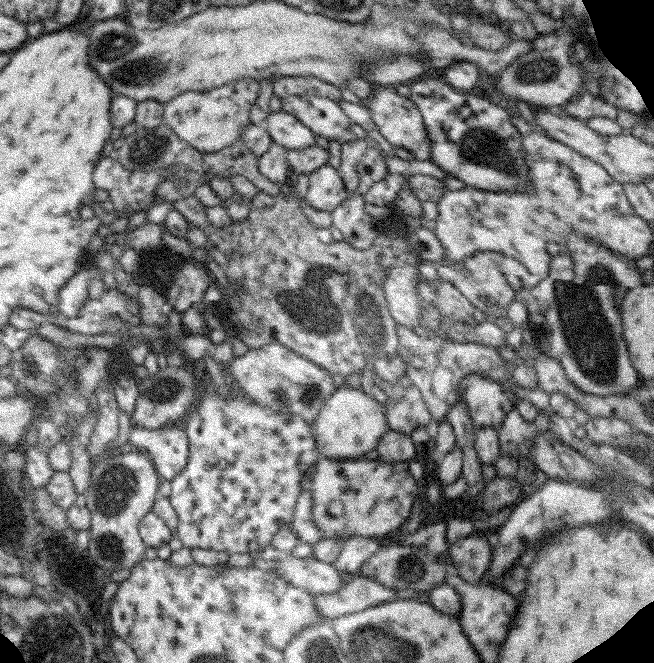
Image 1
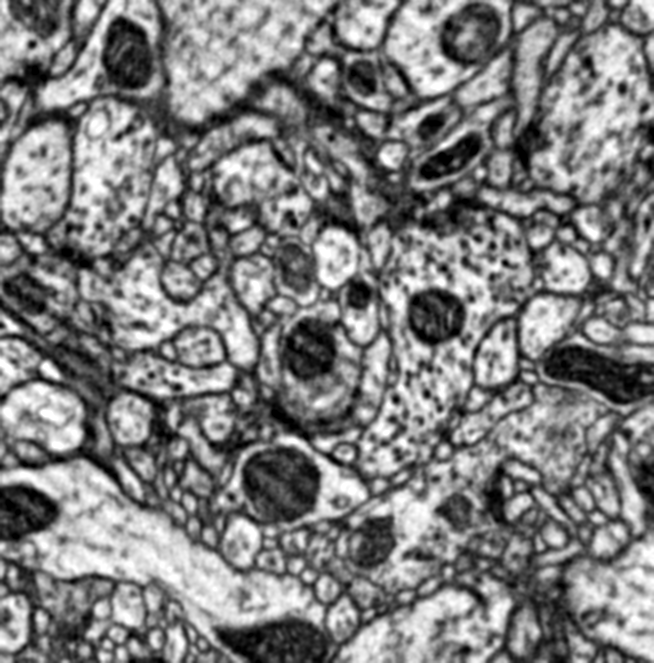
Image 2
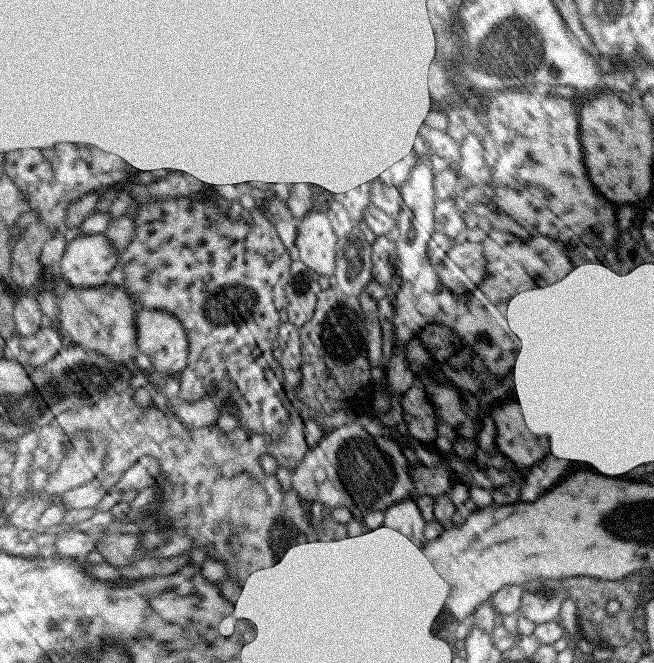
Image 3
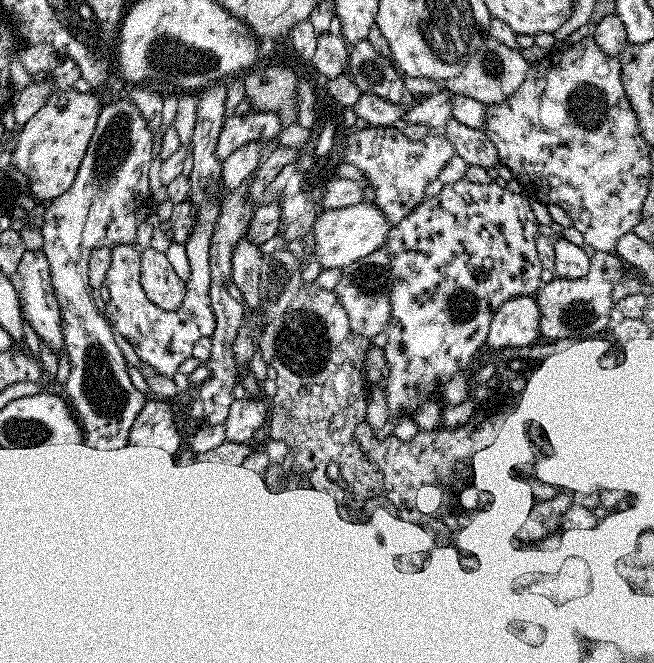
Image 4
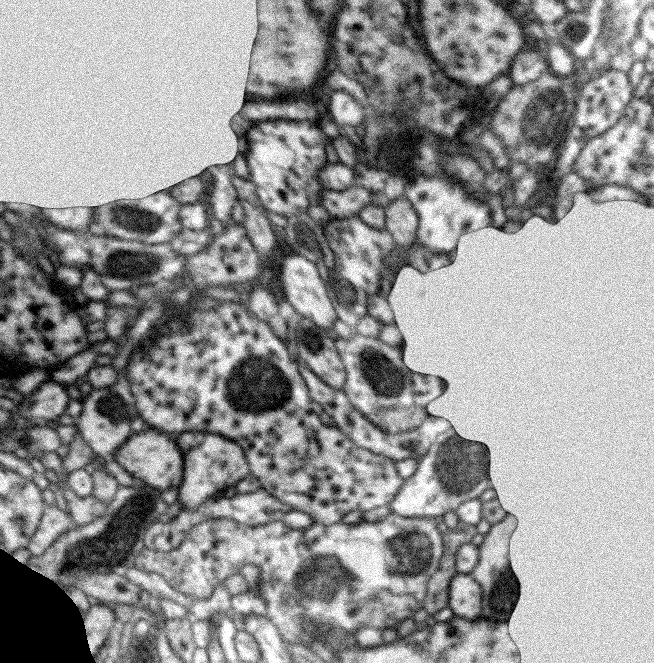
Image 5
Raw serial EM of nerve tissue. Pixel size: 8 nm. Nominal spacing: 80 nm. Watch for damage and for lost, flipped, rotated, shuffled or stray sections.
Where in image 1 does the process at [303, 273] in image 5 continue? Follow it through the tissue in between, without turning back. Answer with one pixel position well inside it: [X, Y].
[350, 425]

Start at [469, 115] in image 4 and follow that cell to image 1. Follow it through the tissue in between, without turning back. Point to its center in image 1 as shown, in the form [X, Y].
[357, 595]

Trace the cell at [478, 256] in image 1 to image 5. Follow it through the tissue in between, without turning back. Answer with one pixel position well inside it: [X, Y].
[401, 222]

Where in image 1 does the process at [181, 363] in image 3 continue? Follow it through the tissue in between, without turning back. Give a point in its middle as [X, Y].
[168, 448]

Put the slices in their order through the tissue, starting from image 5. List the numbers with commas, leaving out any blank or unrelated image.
5, 2, 3, 4, 1

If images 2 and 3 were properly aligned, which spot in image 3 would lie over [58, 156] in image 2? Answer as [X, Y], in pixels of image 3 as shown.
[596, 138]

